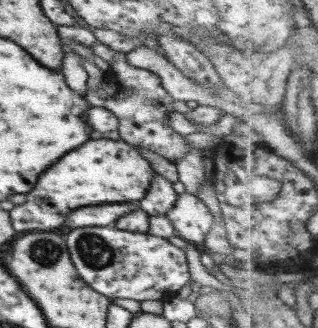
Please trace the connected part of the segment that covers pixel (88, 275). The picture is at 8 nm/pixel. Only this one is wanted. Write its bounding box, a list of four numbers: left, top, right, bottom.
[65,224,189,300]

